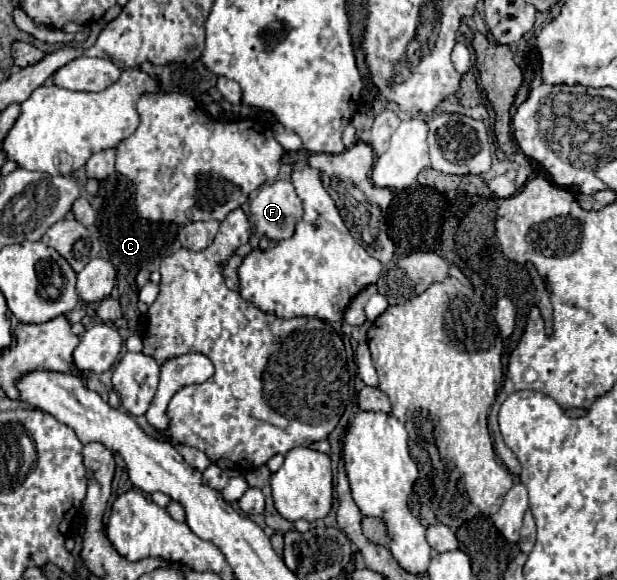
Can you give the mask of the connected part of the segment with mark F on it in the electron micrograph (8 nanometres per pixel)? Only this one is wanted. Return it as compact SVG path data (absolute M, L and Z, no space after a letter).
M290 181L264 183L250 201L250 221L254 229L272 239L288 239L302 217L302 201Z

